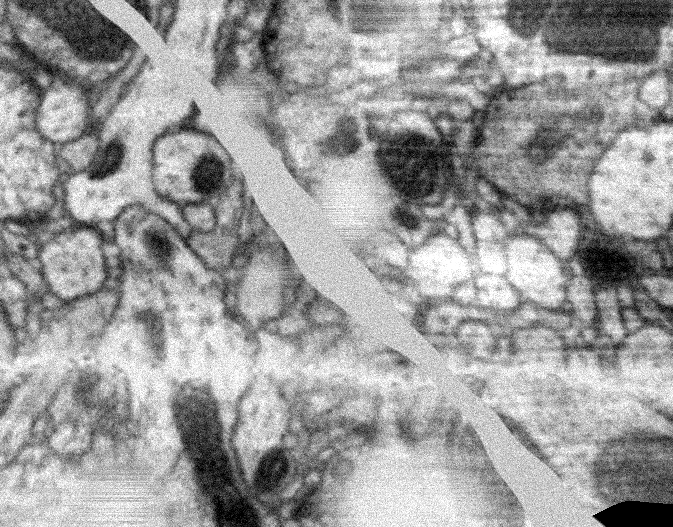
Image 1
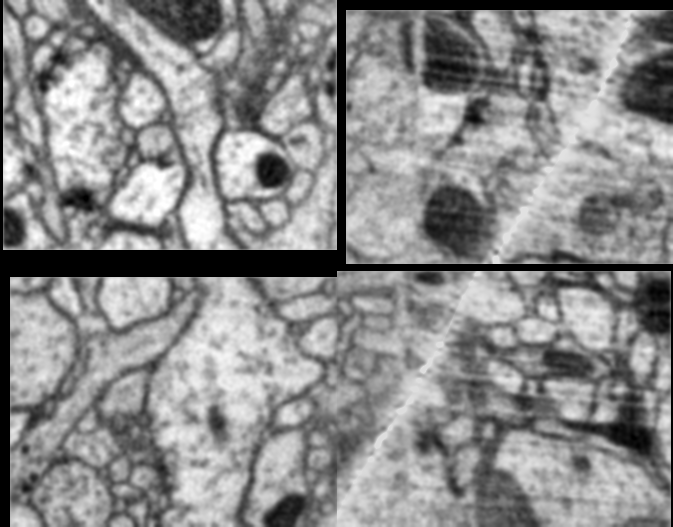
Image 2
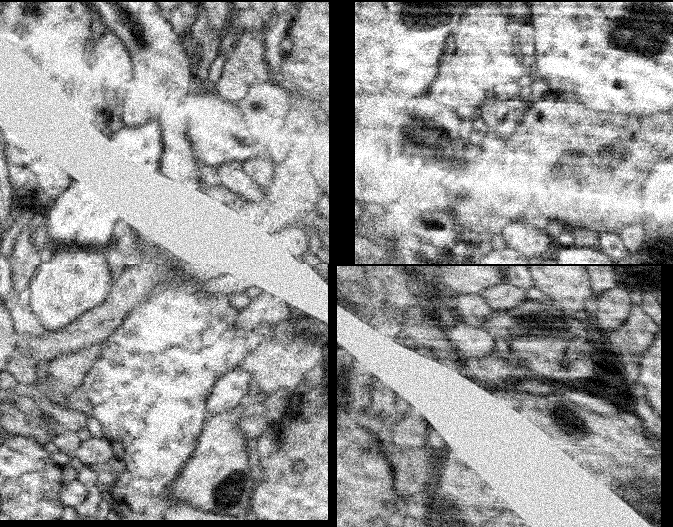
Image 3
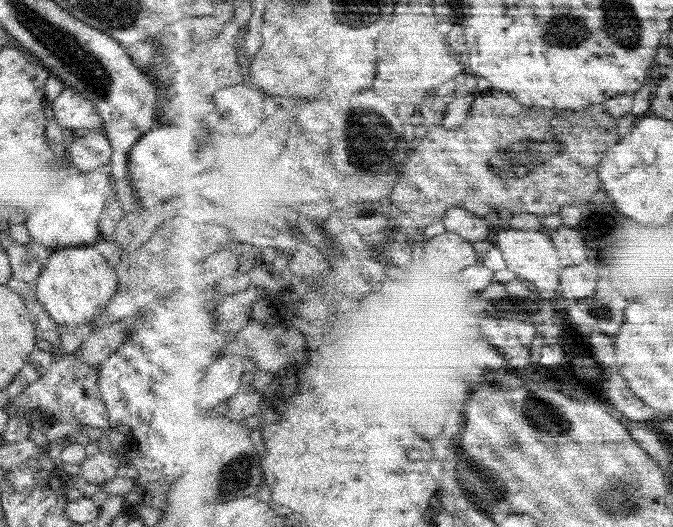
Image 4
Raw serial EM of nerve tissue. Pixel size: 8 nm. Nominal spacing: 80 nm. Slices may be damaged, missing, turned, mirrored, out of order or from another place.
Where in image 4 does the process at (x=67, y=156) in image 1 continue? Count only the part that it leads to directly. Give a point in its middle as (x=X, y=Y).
(x=90, y=151)

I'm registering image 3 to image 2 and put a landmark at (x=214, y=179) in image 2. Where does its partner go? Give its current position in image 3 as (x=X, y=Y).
(x=195, y=142)

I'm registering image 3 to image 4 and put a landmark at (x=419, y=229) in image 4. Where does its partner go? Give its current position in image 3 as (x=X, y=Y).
(x=481, y=243)

